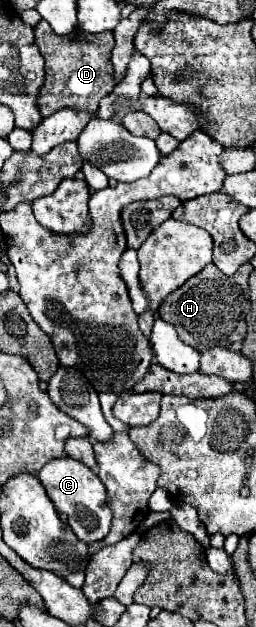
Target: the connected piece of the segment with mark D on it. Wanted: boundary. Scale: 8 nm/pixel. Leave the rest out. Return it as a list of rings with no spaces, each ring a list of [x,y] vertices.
[[[41,20],[35,26],[35,44],[39,46],[45,58],[45,82],[39,90],[39,114],[43,118],[55,114],[61,108],[95,112],[99,100],[105,98],[115,88],[111,50],[115,46],[113,32],[103,34],[87,34],[83,30],[75,30],[67,36],[59,36],[51,30],[51,26]]]

